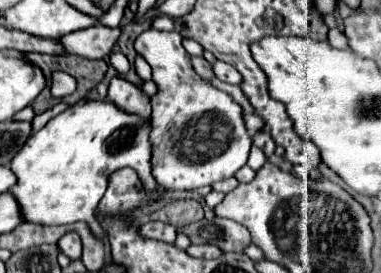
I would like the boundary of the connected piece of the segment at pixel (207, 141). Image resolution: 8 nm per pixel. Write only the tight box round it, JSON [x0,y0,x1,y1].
[135,28,253,192]

